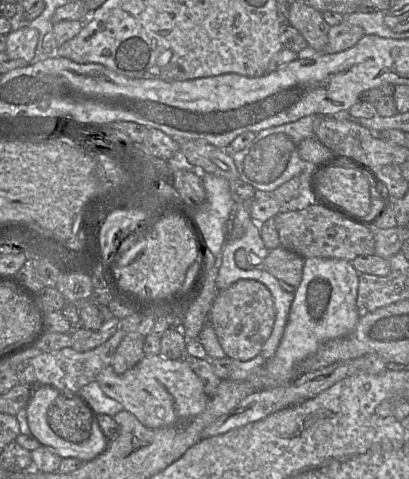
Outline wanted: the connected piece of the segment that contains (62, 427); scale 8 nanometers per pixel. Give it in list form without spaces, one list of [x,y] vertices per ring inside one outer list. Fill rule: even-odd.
[[[48,385],[35,388],[26,409],[30,430],[41,445],[53,449],[62,459],[77,458],[83,462],[106,450],[109,440],[99,426],[97,414],[79,394],[67,397]]]

